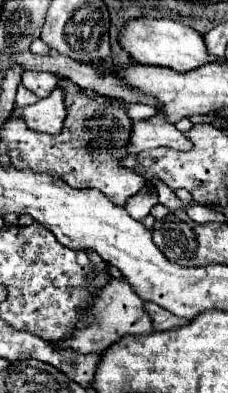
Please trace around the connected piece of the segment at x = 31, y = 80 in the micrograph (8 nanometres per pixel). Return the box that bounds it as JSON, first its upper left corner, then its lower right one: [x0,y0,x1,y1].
[23,72,57,98]

